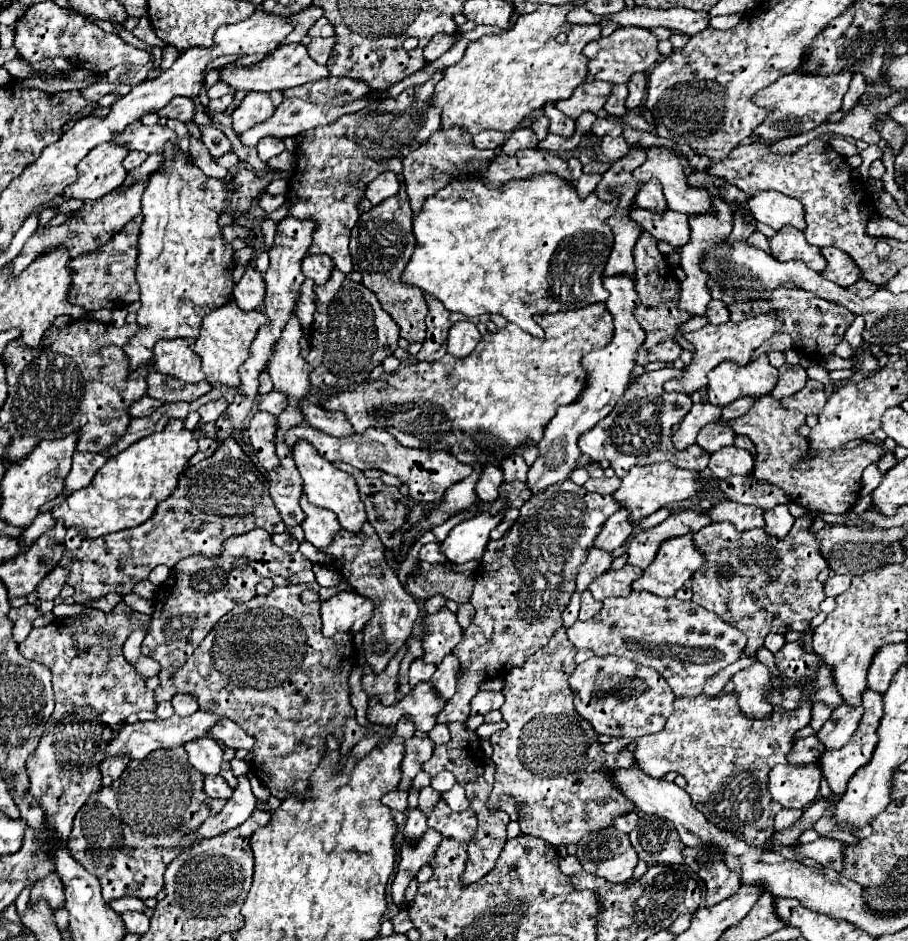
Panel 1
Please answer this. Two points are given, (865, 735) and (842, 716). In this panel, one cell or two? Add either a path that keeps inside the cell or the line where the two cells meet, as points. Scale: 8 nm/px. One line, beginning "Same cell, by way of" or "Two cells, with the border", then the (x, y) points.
Two cells, with the border (825, 751), (839, 750), (849, 742), (853, 733), (857, 730), (859, 721), (864, 713), (864, 709), (861, 706)

